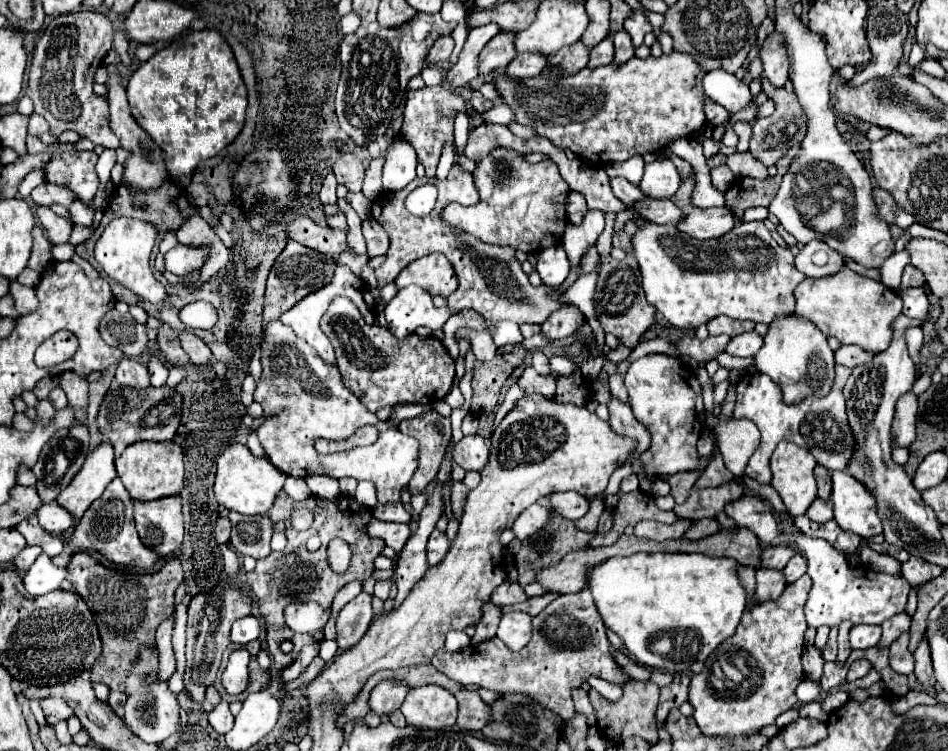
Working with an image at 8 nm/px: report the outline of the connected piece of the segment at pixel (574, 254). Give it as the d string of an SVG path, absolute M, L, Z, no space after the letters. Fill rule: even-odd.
M589 210L585 214L585 220L577 228L565 230L561 244L571 260L571 274L567 276L567 282L558 287L558 290L566 290L577 280L577 266L579 266L585 250L589 250L589 246L595 246L599 234L603 232L603 226L605 226L605 214L599 210Z

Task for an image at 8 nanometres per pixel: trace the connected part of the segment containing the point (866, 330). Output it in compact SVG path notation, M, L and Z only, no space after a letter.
M843 268L839 274L833 274L827 278L815 278L815 280L805 278L803 282L799 282L799 286L795 288L793 294L797 300L795 314L809 318L825 336L835 336L843 344L855 344L855 346L869 350L869 352L875 352L875 354L887 350L887 346L891 344L891 320L897 314L901 314L901 310L903 310L901 298L891 288L887 288L885 284L879 284L871 278L859 276L849 268L847 270Z

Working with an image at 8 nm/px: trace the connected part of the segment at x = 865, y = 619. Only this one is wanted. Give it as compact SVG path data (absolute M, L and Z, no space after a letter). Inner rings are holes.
M779 514L779 518L783 522L785 532L795 540L797 548L803 552L803 556L809 562L807 574L813 580L813 588L805 604L805 618L807 618L809 628L819 628L823 624L839 626L843 620L849 620L853 624L881 624L887 618L903 612L911 586L901 576L879 574L865 566L851 568L845 554L835 550L827 540L797 536L791 532L789 514Z

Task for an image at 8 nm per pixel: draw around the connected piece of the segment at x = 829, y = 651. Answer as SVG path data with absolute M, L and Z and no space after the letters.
M831 628L829 642L827 642L825 650L823 650L823 660L835 662L835 656L837 656L837 628Z

